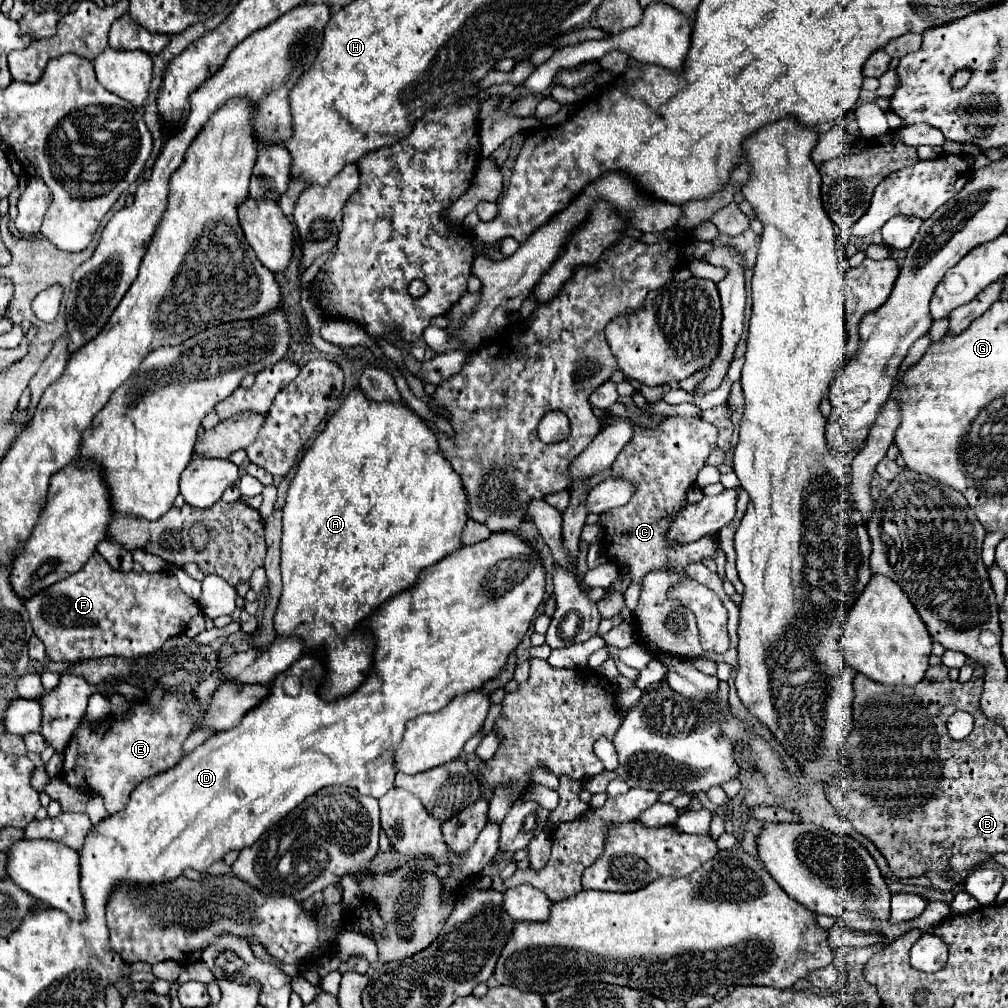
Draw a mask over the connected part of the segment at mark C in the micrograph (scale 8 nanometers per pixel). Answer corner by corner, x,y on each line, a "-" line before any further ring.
667,418
657,430
637,426
631,442
617,456
613,476
633,480
637,490
629,504
613,510
613,514
601,516
601,526
605,528
603,546
613,562
631,568
631,582
641,582
649,570
663,570
667,562
673,564
669,570
679,572
689,562
703,560
719,550
719,544
711,536
675,548
665,542
665,532
685,506
685,492
715,448
715,440
717,428
701,418

